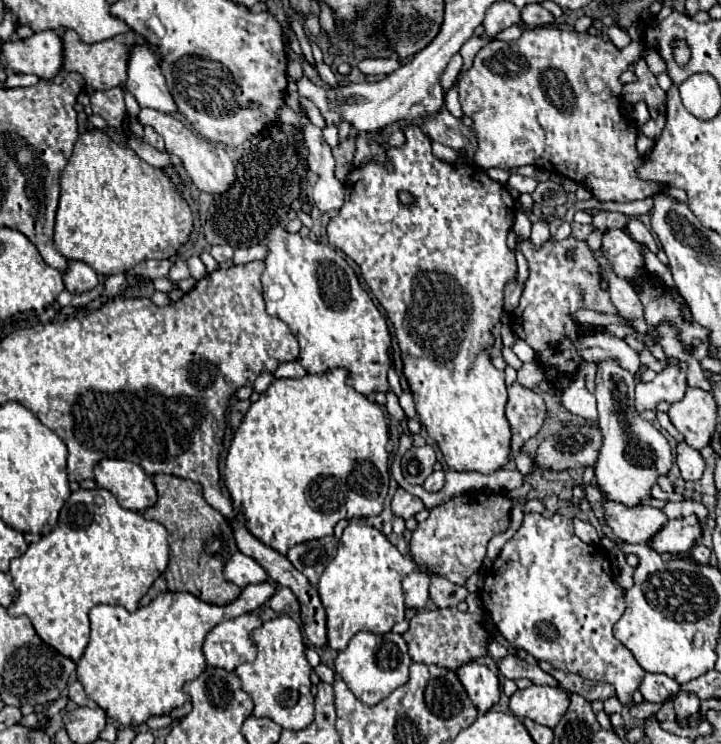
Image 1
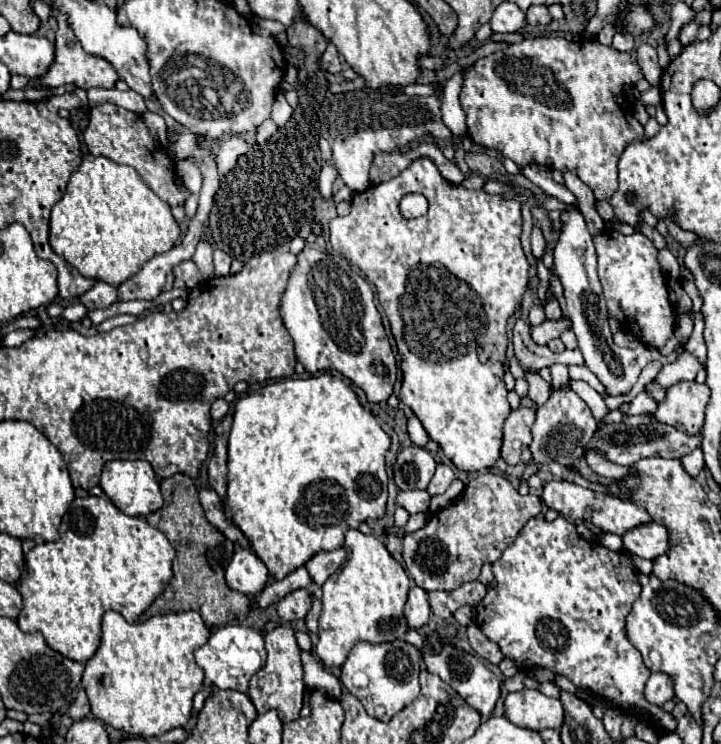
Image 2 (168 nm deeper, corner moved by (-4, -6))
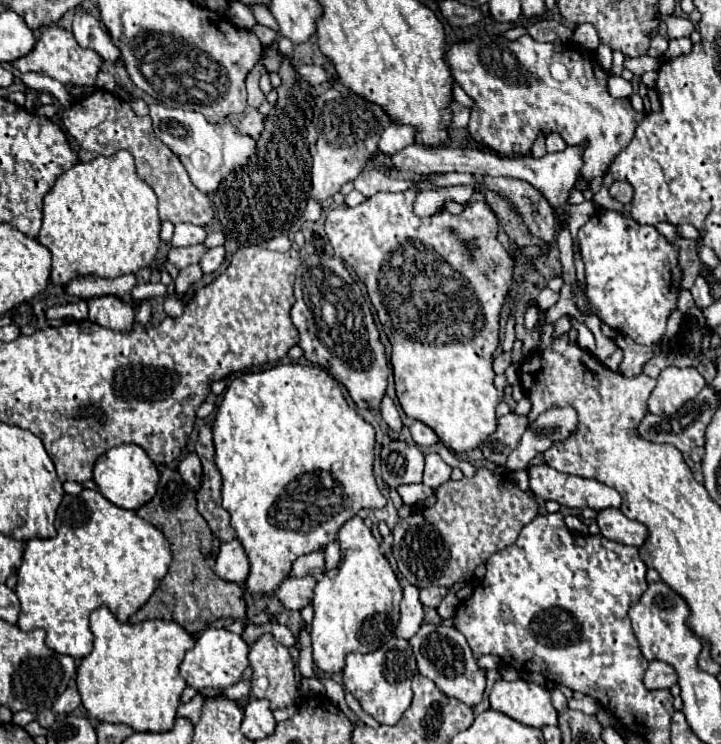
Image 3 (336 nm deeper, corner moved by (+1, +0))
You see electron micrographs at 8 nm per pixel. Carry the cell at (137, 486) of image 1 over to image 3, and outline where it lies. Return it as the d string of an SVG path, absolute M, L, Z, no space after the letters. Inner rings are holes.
M119 445L103 453L93 467L93 481L97 483L101 495L111 503L117 503L121 509L137 511L145 503L149 503L157 491L159 473L149 455L139 445Z

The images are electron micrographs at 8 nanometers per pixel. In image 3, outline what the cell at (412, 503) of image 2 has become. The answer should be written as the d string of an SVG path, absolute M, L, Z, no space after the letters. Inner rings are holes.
M417 483L417 485L399 485L397 493L401 495L405 505L417 505L417 503L425 501L433 493L433 489L425 487L423 483Z

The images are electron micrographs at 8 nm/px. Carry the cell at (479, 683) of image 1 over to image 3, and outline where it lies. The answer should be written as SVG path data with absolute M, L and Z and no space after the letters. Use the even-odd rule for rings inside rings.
M425 623L417 631L417 635L413 635L409 639L409 643L413 647L421 675L431 679L445 695L455 697L455 699L467 703L469 707L475 707L477 703L481 703L483 691L485 691L485 671L477 665L461 631L457 631L453 627L445 627L445 625Z

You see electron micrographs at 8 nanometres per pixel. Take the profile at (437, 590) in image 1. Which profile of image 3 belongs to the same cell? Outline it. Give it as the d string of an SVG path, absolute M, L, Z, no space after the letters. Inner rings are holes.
M427 587L427 589L421 589L421 603L425 607L437 609L445 595L447 595L447 587Z

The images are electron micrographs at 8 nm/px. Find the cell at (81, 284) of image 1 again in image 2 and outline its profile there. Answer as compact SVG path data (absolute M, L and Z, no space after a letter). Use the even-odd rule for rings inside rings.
M96 281L94 289L90 289L90 293L84 293L80 297L80 303L86 307L86 309L102 309L102 307L110 307L114 303L118 303L118 289L108 285L108 283L102 283L102 281Z

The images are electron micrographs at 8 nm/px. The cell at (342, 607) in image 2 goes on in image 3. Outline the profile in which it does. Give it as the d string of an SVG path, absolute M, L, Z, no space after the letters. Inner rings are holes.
M361 517L345 523L337 537L341 545L341 563L333 571L325 571L315 585L311 645L313 661L323 673L341 671L345 655L351 651L369 653L387 643L399 623L399 603L403 589L391 563L379 551L379 543ZM343 565L343 567L341 567Z

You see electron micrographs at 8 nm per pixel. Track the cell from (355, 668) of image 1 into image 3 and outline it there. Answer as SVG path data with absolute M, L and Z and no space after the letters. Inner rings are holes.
M393 637L377 651L365 655L349 653L345 657L343 685L375 721L385 725L395 725L403 715L403 711L411 705L411 697L413 697L411 679L415 673L417 673L417 663L409 647L409 641Z

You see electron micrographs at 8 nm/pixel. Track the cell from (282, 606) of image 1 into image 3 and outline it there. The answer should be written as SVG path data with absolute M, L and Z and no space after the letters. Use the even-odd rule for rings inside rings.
M289 577L281 583L281 587L277 591L277 599L281 601L281 605L285 609L297 609L299 611L311 603L313 587L315 587L313 577L301 577L301 579Z

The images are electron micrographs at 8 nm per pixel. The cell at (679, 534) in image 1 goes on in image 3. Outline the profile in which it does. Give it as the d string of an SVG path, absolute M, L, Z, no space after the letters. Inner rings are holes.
M603 509L597 515L597 525L603 537L631 547L641 547L649 535L643 523L627 519L619 509Z

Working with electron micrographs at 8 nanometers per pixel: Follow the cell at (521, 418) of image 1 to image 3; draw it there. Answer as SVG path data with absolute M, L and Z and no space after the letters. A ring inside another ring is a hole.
M507 413L503 417L499 417L499 425L497 431L491 433L485 443L481 445L483 455L493 461L495 465L505 465L509 453L517 447L525 427L527 427L527 417L525 415L517 415L517 413Z

